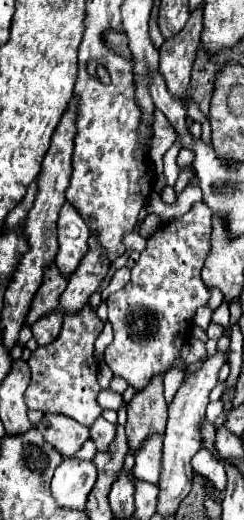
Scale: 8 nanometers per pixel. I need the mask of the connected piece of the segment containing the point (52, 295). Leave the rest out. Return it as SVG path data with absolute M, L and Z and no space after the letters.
M51 264L45 270L43 284L41 284L41 288L37 290L37 294L33 298L31 310L29 310L27 318L25 318L25 326L31 328L39 318L43 318L45 314L49 314L51 310L57 310L59 296L65 290L65 286L67 286L67 280L61 276L61 272L57 270L57 266Z

